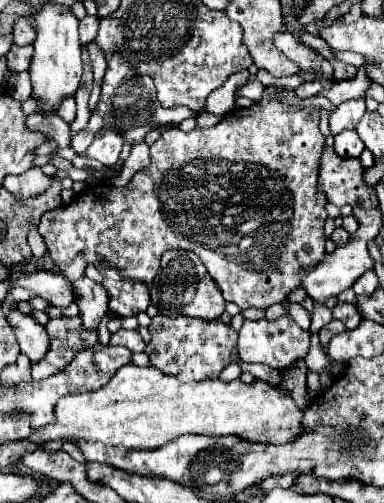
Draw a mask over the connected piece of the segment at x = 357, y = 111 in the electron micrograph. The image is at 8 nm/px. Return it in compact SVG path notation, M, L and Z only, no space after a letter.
M347 100L335 108L335 112L329 118L331 134L339 134L349 128L357 128L357 122L365 114L365 100Z

